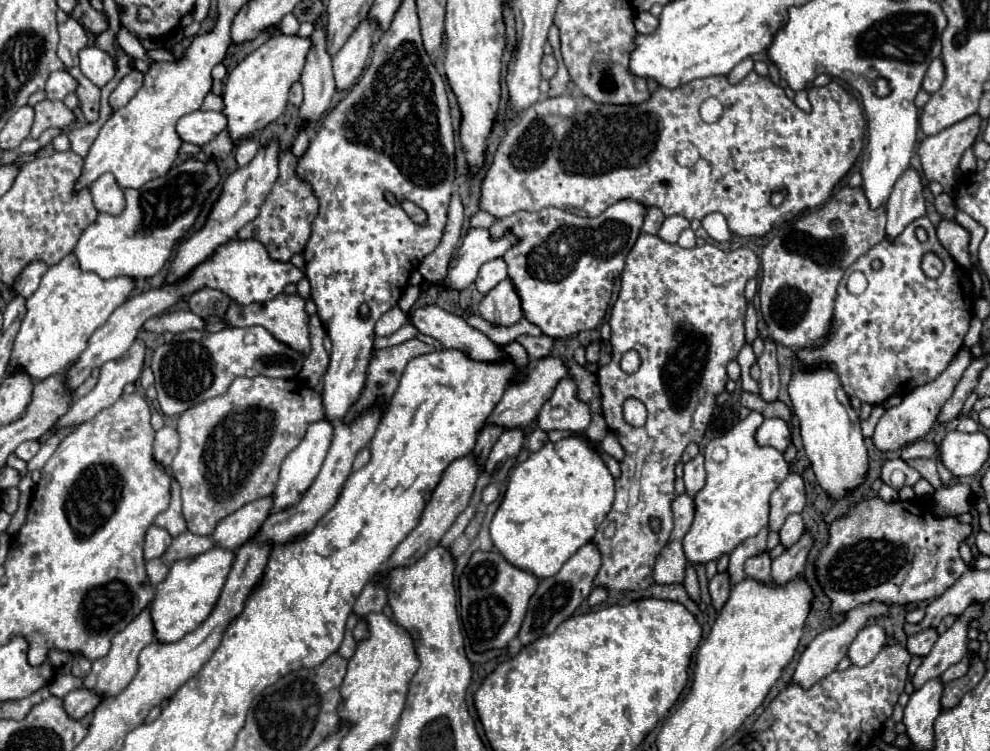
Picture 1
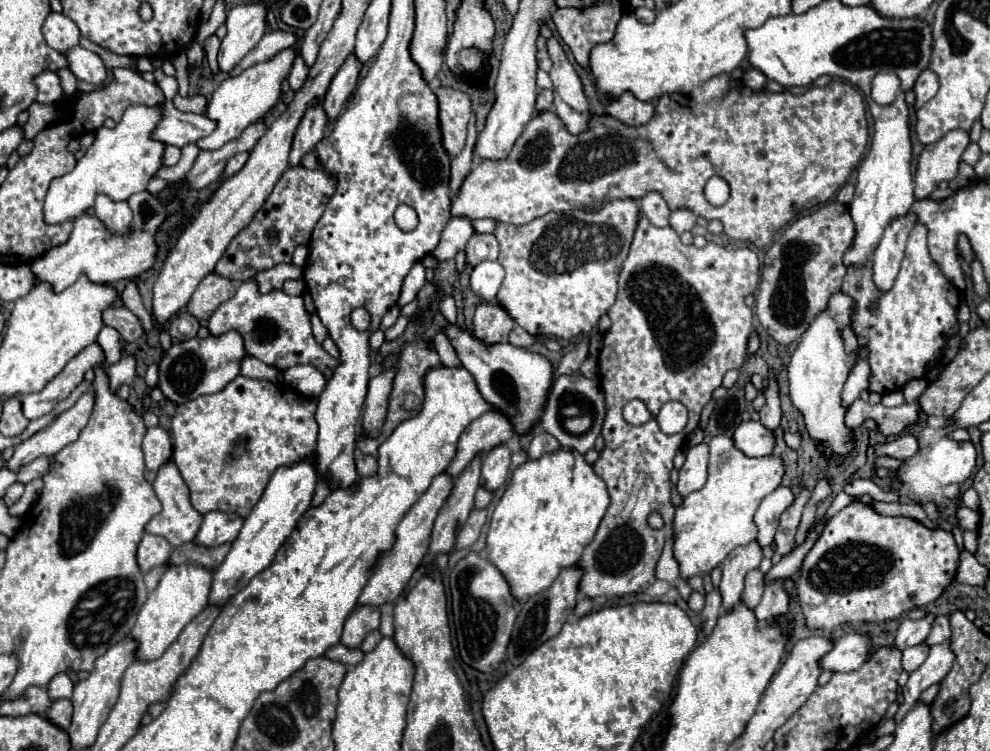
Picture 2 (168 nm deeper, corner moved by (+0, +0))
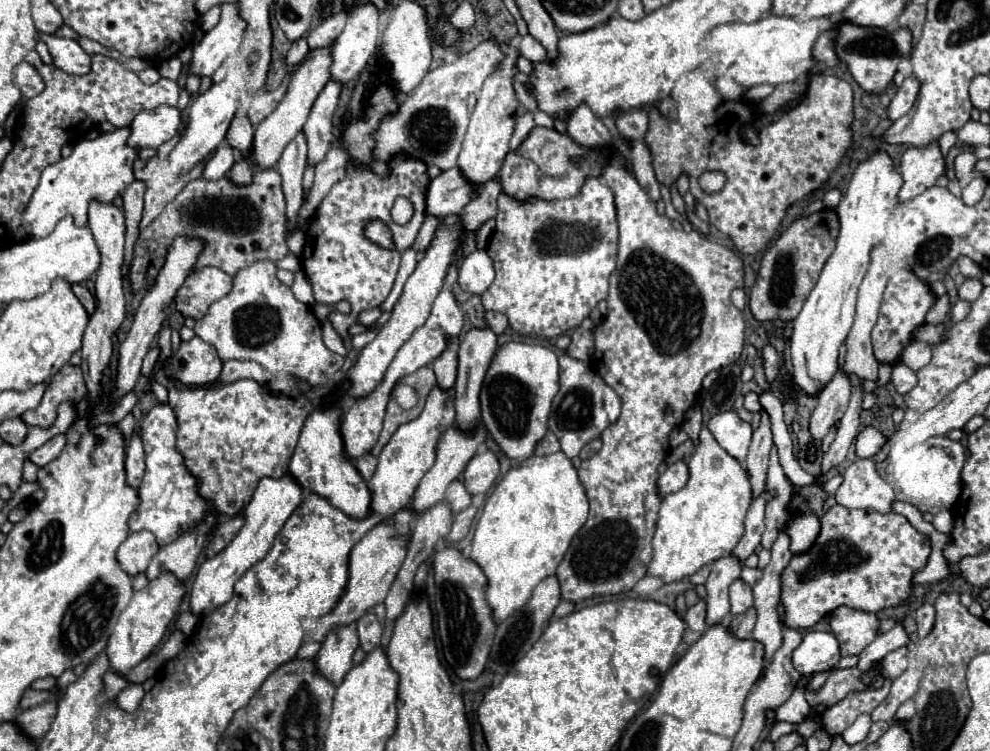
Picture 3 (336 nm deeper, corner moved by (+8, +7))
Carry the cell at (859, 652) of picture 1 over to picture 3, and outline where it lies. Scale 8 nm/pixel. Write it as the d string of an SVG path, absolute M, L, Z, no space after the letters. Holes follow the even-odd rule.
M807 631L791 659L801 675L829 671L837 665L841 653L839 643L829 631Z

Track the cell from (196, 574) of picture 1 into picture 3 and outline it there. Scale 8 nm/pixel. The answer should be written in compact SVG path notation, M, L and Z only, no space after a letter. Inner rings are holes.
M161 573L157 579L149 581L149 585L145 589L141 589L133 595L131 603L121 613L121 617L119 617L119 621L107 641L105 653L107 653L107 659L109 659L115 673L127 675L137 663L141 663L143 659L147 659L153 653L153 649L163 639L167 625L171 623L175 611L179 609L183 593L185 593L185 587L175 575Z

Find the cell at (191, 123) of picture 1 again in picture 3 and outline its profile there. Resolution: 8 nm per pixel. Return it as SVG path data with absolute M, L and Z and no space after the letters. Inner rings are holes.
M161 105L151 111L141 111L131 123L131 135L127 145L133 149L153 147L157 149L165 141L169 141L181 125L181 113L175 107Z

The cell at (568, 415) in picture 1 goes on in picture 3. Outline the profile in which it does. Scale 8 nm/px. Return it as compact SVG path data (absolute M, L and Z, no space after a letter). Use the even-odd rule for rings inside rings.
M563 353L559 357L561 367L561 389L553 399L553 411L549 419L549 431L553 431L561 443L561 451L573 459L581 453L581 449L595 437L599 437L611 423L619 419L621 399L617 393L591 369L589 363L573 359Z

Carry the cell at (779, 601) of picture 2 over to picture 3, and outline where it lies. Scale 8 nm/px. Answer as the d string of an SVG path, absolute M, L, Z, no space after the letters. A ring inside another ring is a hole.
M747 609L743 615L735 615L731 617L729 621L729 631L737 637L737 639L751 639L751 631L753 631L753 625L757 621L757 613L755 609Z

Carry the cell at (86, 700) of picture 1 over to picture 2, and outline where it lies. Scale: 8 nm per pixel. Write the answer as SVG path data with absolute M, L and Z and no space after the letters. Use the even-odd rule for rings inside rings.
M55 700L51 704L51 708L47 710L47 718L57 724L59 728L67 730L71 724L71 716L73 716L73 704L71 700Z

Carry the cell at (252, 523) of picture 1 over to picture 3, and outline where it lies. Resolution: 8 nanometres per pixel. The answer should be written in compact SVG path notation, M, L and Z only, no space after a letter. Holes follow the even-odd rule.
M207 515L207 519L201 525L197 525L193 531L183 533L179 539L159 549L159 553L155 555L155 561L147 569L147 579L155 579L159 571L169 571L181 583L187 581L197 565L205 537L213 529L213 525L215 525L215 515Z

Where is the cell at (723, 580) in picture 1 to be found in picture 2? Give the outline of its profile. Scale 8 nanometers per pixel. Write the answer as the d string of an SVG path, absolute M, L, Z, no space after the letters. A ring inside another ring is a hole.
M715 588L713 592L707 594L707 600L705 600L705 608L701 612L703 616L703 632L709 634L713 630L713 626L717 624L717 618L721 614L721 594L719 590Z

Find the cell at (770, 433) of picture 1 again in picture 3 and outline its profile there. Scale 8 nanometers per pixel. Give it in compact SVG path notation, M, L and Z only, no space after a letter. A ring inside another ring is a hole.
M727 411L727 413L717 413L715 417L711 417L711 421L707 423L707 429L713 433L717 443L731 457L735 457L739 463L745 461L747 449L751 445L751 433L753 433L749 423L741 421L737 413Z

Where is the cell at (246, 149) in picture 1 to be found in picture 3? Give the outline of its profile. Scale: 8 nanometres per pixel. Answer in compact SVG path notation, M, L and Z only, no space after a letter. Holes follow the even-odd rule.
M227 143L219 145L217 151L211 155L211 159L209 159L209 161L205 163L205 167L203 167L203 179L207 179L207 181L217 181L217 179L225 177L225 175L231 171L233 163L235 163L235 153L233 153L233 149L231 149Z

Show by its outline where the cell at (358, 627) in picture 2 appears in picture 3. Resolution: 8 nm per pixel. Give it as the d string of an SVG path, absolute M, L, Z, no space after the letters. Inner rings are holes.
M355 623L333 629L325 643L321 645L319 653L315 655L315 665L319 665L319 673L327 677L333 685L343 681L343 673L353 665L353 653L359 647L359 637Z

